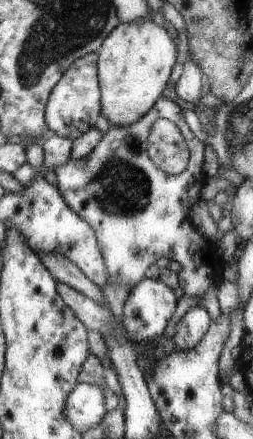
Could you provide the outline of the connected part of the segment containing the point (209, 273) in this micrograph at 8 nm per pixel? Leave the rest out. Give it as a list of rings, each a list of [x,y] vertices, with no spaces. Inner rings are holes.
[[[160,97],[157,103],[149,110],[147,115],[141,117],[137,123],[125,127],[111,125],[102,140],[95,146],[85,159],[69,158],[61,169],[54,171],[57,175],[57,185],[65,201],[73,211],[85,219],[97,236],[100,248],[103,250],[105,267],[109,272],[109,285],[125,285],[135,287],[146,277],[146,271],[157,259],[167,257],[177,261],[181,267],[179,285],[184,289],[184,295],[201,297],[209,285],[215,285],[217,277],[213,275],[221,265],[221,253],[209,249],[209,241],[205,241],[204,234],[195,233],[195,224],[192,221],[192,211],[196,203],[202,200],[201,189],[208,178],[203,172],[203,153],[205,143],[200,141],[185,121],[185,115],[177,104],[170,98]],[[157,119],[166,119],[177,124],[187,138],[187,147],[191,149],[191,159],[188,168],[178,174],[168,174],[157,166],[148,153],[148,137],[152,131],[153,123]]]

